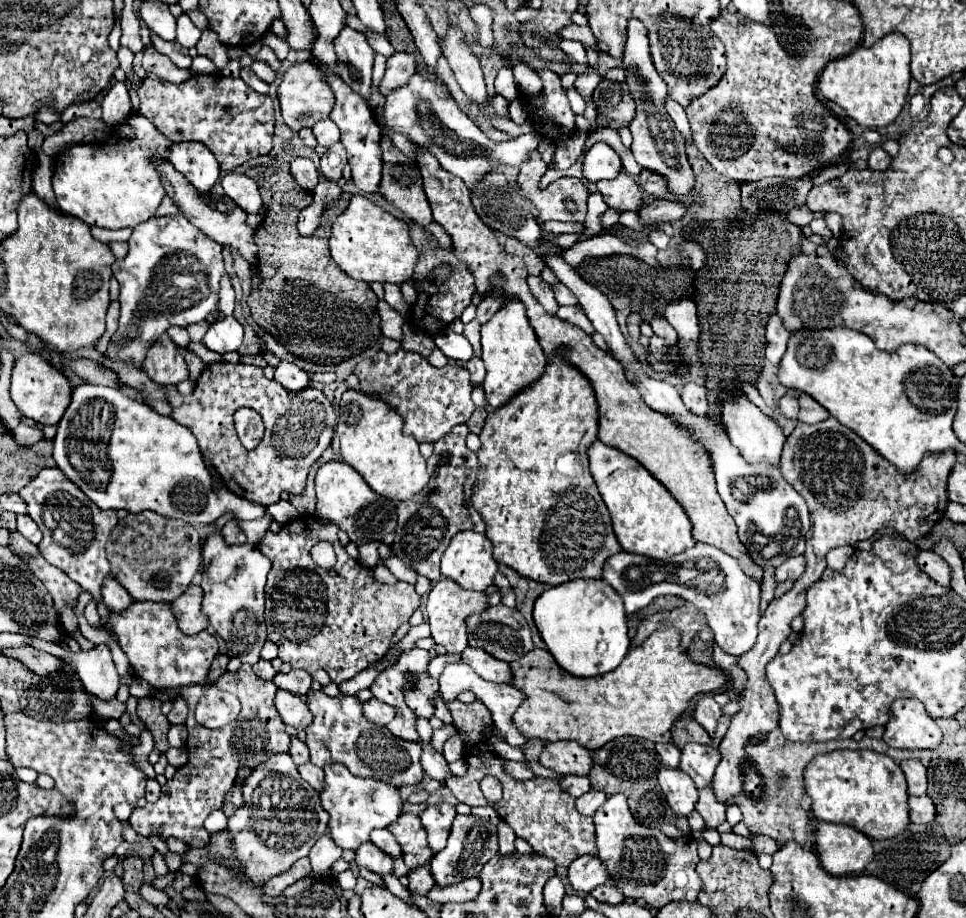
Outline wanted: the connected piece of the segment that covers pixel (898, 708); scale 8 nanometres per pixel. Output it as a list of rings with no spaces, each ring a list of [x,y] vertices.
[[[897,699],[891,709],[889,709],[889,721],[885,725],[885,733],[883,733],[883,741],[889,747],[895,749],[935,749],[941,741],[941,733],[939,733],[939,725],[935,723],[935,719],[931,719],[927,715],[927,711],[923,709],[921,701],[915,699]]]

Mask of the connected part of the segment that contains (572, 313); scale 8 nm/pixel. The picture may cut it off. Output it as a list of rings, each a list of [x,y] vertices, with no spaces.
[[[559,307],[557,317],[563,319],[563,321],[567,321],[567,323],[571,323],[571,325],[581,327],[587,335],[593,335],[593,333],[595,333],[591,321],[587,321],[587,315],[585,315],[583,309],[579,309],[579,307]]]

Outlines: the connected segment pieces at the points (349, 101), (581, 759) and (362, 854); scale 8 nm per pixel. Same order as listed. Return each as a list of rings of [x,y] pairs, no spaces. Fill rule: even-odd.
[[[321,67],[321,71],[327,75],[327,81],[335,93],[335,107],[331,111],[331,121],[339,127],[341,131],[341,143],[347,149],[347,157],[349,157],[349,165],[353,171],[353,183],[365,191],[365,193],[377,193],[379,195],[379,183],[381,183],[381,169],[383,169],[383,161],[381,161],[381,127],[377,125],[373,111],[369,109],[369,105],[363,101],[363,97],[359,97],[355,91],[351,91],[351,87],[347,83],[343,83],[339,77],[331,75],[325,67]]]
[[[557,741],[543,747],[539,763],[561,775],[589,775],[591,753],[575,741]]]
[[[371,841],[359,845],[355,849],[355,863],[359,867],[367,867],[369,871],[377,875],[387,875],[393,873],[393,859],[387,857],[379,847],[375,847]]]

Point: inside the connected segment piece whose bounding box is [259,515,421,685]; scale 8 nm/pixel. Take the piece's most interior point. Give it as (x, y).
(340, 621)

